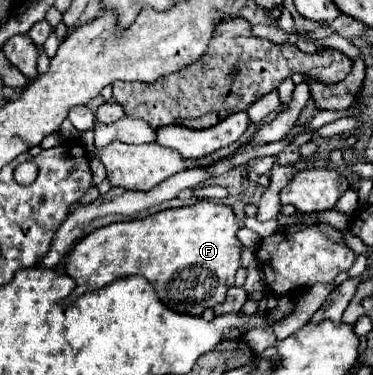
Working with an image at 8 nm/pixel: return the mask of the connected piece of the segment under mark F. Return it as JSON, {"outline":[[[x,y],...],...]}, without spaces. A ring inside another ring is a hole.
{"outline":[[[209,199],[197,201],[195,205],[181,207],[181,209],[165,209],[145,219],[125,221],[125,223],[111,223],[89,233],[81,239],[67,257],[67,275],[77,281],[75,291],[69,295],[67,303],[73,303],[85,291],[97,291],[115,279],[127,275],[143,275],[149,279],[159,293],[161,301],[171,307],[173,311],[187,313],[187,315],[201,315],[205,309],[213,309],[215,305],[223,303],[225,291],[235,283],[235,273],[241,267],[241,241],[237,239],[239,219],[235,217],[233,209]]]}

